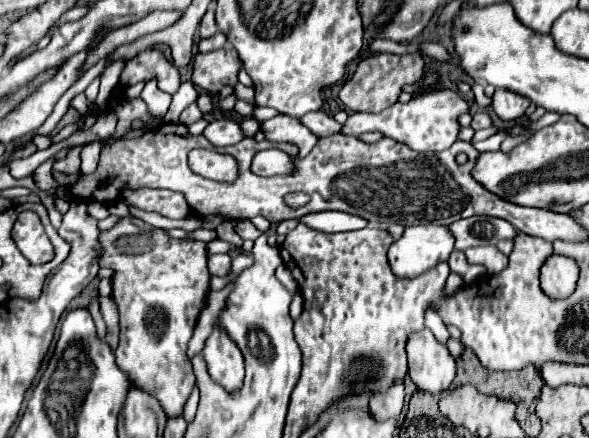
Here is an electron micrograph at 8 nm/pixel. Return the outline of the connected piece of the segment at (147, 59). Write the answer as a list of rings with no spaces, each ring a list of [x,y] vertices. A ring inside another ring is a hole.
[[[147,48],[139,52],[135,58],[127,60],[119,84],[127,88],[137,82],[149,82],[149,80],[157,80],[157,86],[169,94],[175,94],[179,88],[179,72],[175,64],[171,64],[157,48]]]

